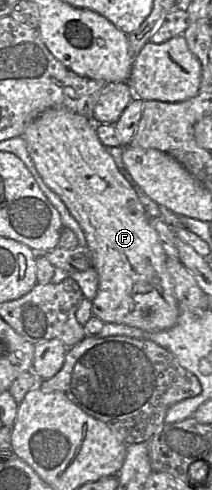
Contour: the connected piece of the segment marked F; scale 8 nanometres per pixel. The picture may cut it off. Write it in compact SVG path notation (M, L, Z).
M51 108L28 125L21 137L44 183L62 199L85 234L93 268L99 276L98 291L92 300L93 315L105 323L126 324L147 331L174 326L180 305L167 271L167 253L136 191L100 141L94 121L63 108Z

